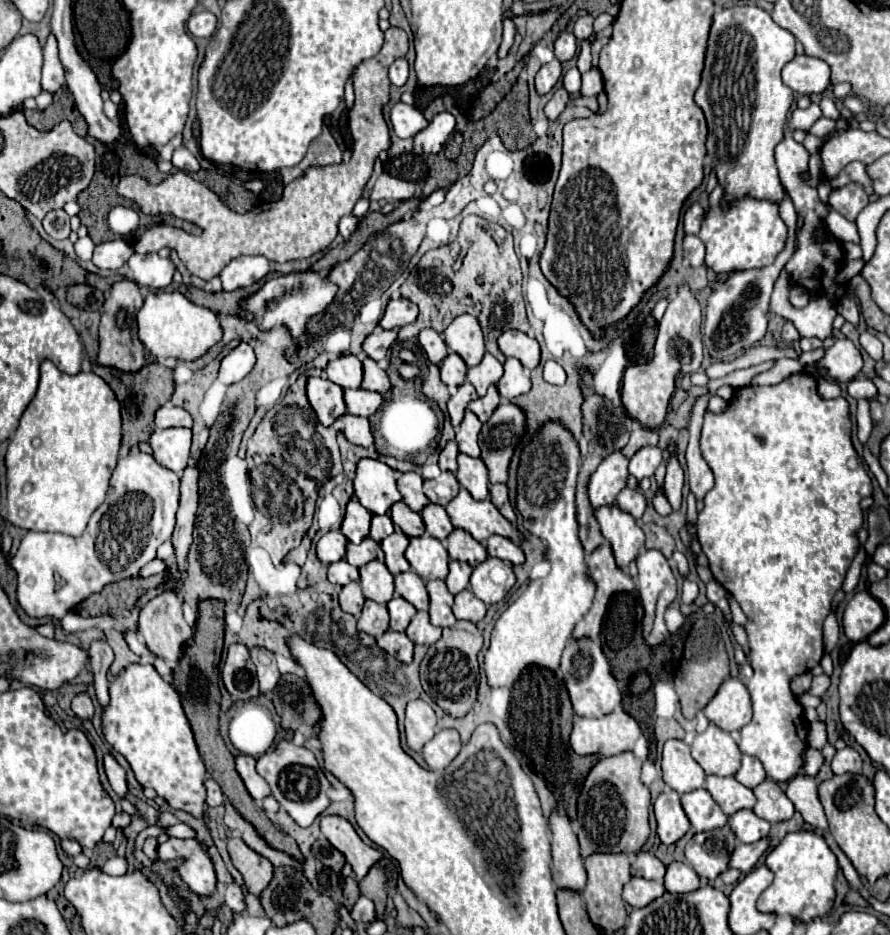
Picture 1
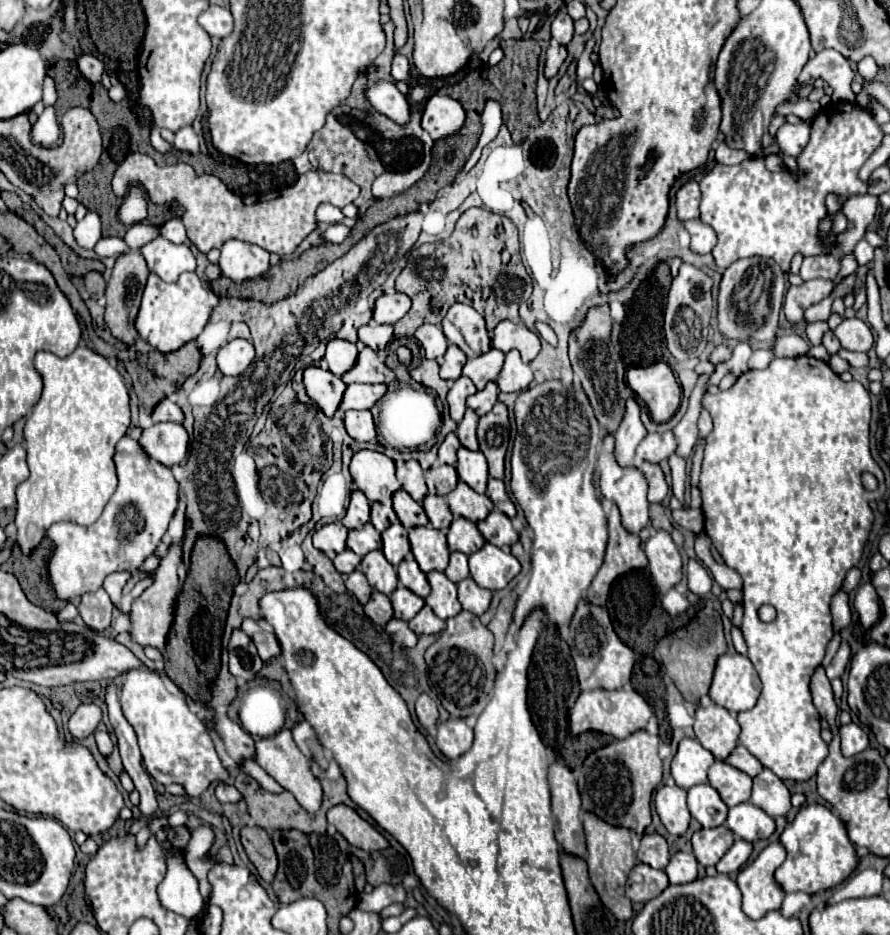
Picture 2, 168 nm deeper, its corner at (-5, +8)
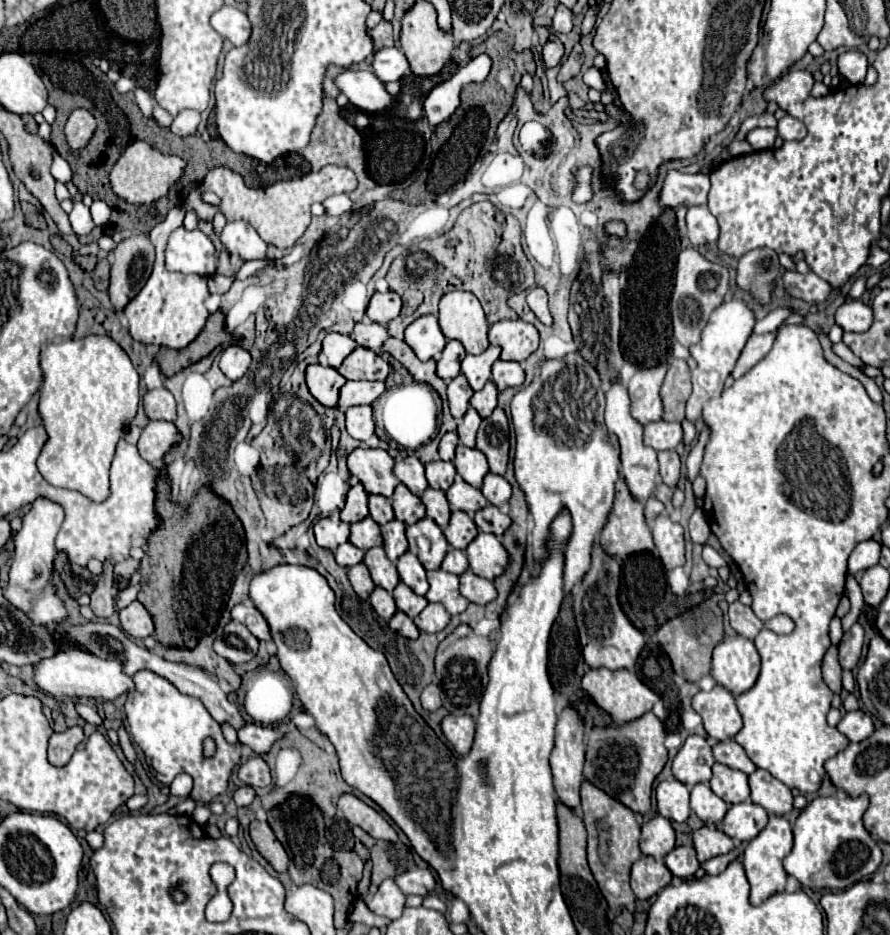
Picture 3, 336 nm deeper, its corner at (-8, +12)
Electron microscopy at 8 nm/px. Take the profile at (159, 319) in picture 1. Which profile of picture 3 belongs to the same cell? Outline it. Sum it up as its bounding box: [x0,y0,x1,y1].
[123,206,209,350]

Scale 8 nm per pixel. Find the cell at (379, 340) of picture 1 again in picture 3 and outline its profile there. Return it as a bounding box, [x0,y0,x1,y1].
[351,322,387,352]

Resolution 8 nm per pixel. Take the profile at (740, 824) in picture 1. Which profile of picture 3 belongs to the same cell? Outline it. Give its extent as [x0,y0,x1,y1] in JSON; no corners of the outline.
[723,802,767,842]

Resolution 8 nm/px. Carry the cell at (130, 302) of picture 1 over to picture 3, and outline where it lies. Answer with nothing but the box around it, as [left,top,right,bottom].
[109,234,155,312]

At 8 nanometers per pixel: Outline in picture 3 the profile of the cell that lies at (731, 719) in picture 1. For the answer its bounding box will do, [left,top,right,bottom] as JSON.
[711,634,759,696]

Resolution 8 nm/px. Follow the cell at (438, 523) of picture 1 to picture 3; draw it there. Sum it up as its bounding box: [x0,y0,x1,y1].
[421,488,451,528]

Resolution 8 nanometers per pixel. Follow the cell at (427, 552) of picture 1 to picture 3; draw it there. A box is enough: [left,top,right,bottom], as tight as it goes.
[407,516,449,570]

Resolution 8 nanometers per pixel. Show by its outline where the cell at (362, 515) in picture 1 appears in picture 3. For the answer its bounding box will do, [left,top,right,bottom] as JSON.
[341,482,369,524]

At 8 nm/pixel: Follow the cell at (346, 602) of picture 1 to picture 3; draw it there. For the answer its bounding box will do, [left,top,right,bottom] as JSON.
[347,562,375,600]

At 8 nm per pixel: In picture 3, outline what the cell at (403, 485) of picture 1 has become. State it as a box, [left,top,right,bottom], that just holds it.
[395,456,429,496]

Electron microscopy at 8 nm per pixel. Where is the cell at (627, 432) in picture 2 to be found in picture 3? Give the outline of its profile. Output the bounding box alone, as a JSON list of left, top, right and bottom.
[627,364,669,424]

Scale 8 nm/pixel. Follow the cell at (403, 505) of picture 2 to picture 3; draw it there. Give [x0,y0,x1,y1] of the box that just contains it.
[391,484,425,524]

